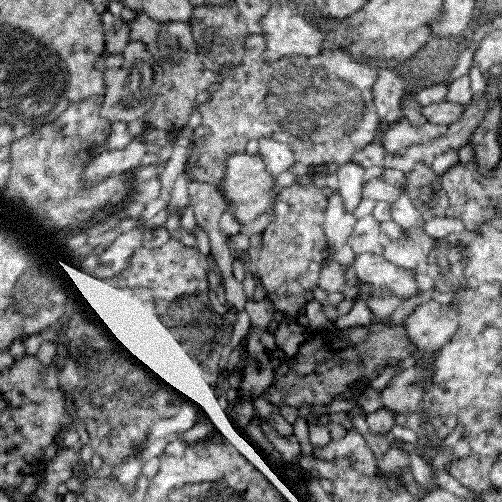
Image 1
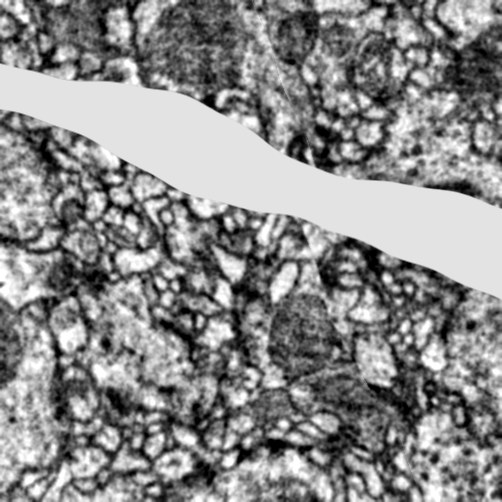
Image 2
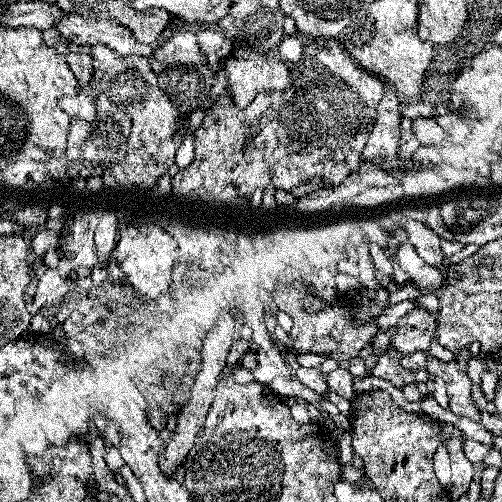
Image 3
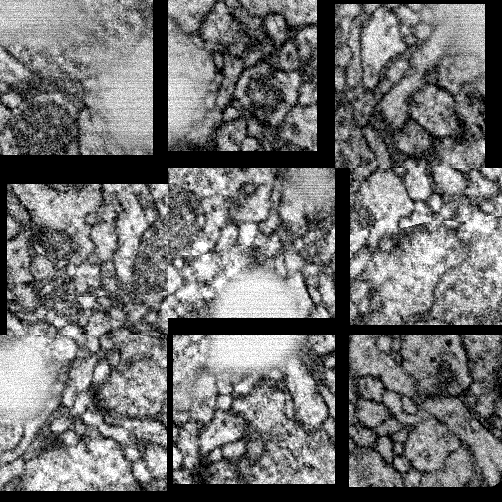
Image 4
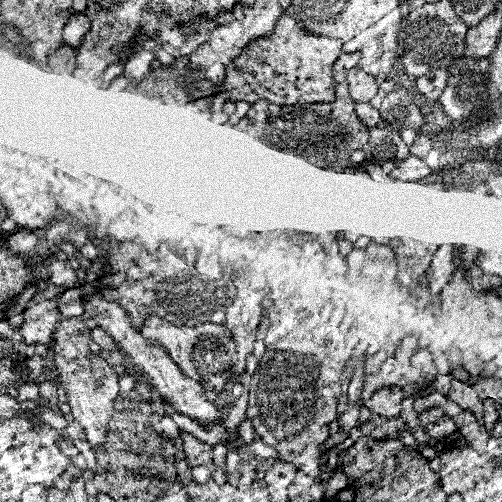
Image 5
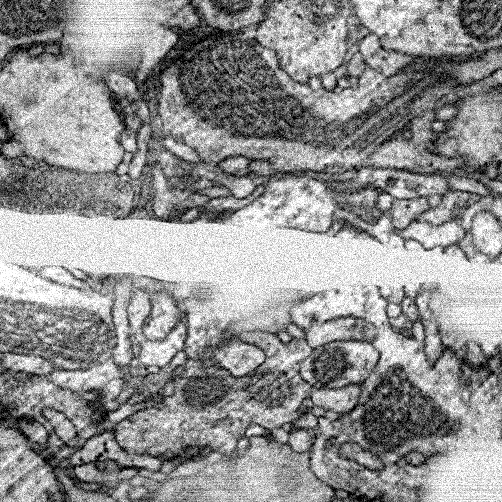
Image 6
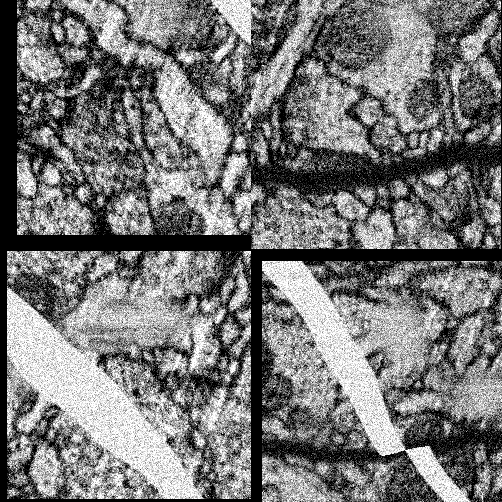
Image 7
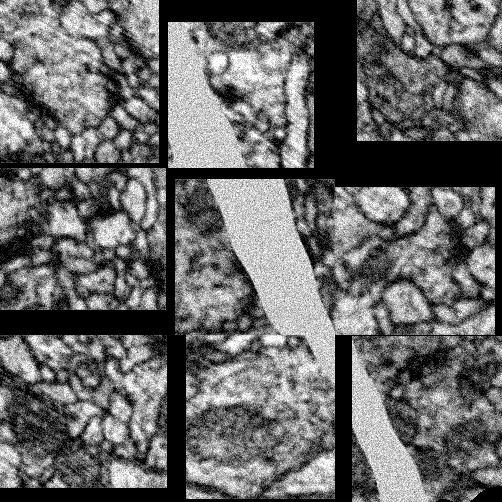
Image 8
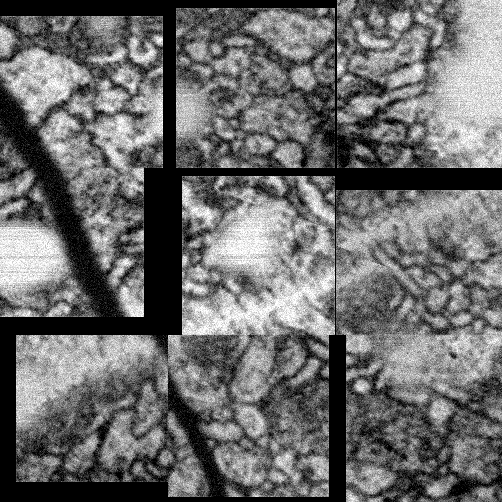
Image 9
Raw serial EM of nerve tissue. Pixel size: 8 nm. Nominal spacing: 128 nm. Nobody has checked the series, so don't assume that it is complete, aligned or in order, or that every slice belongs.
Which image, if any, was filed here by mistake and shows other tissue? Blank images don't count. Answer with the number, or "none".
6

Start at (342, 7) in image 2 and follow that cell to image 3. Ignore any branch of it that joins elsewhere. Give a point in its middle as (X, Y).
(75, 28)

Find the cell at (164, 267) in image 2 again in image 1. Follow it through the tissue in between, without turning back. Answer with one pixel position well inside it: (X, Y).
(332, 279)

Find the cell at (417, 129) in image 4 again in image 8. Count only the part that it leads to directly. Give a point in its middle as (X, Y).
(474, 236)

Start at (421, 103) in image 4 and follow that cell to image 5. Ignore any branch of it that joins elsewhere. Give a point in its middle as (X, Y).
(42, 314)

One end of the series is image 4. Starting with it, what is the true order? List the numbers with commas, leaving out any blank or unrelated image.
4, 7, 5, 9, 8, 3, 1, 2

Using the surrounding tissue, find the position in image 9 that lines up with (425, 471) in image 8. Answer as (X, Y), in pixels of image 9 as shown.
(21, 215)

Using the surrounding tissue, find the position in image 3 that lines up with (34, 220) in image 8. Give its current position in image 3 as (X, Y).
(480, 281)

